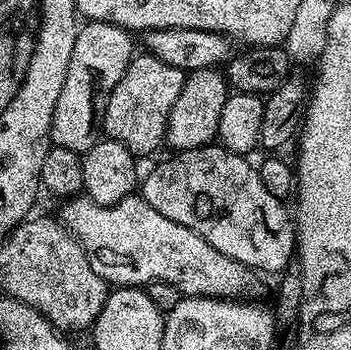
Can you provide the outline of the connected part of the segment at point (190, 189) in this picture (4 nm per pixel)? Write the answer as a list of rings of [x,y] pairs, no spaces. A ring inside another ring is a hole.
[[[208,144],[205,147],[199,147],[194,150],[181,151],[174,156],[172,159],[164,162],[160,167],[154,168],[140,185],[141,198],[147,201],[152,209],[155,209],[162,215],[167,217],[170,221],[178,221],[180,225],[184,225],[188,229],[192,229],[198,233],[203,240],[206,240],[213,245],[214,249],[222,253],[224,256],[230,257],[232,260],[236,260],[239,263],[246,264],[253,271],[260,273],[264,271],[266,273],[275,273],[275,275],[281,274],[287,268],[289,262],[291,262],[296,255],[296,231],[295,222],[293,221],[291,212],[286,209],[287,204],[270,193],[269,189],[262,182],[262,177],[259,172],[259,168],[254,164],[250,163],[250,159],[247,156],[234,154],[232,151],[225,150],[220,144]]]

